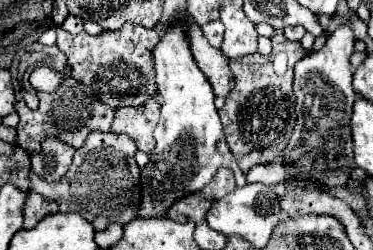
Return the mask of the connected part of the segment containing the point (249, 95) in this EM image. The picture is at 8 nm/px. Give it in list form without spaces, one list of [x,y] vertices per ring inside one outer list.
[[[276,29],[270,39],[272,39],[272,53],[268,57],[252,53],[230,61],[230,71],[234,75],[234,89],[228,93],[226,105],[220,109],[220,119],[224,125],[224,135],[230,145],[230,151],[236,157],[242,171],[248,171],[258,163],[266,163],[276,155],[282,155],[282,149],[288,143],[294,127],[292,115],[294,63],[310,53],[310,49],[304,49],[298,41],[290,43],[288,39],[284,39],[282,29]]]

